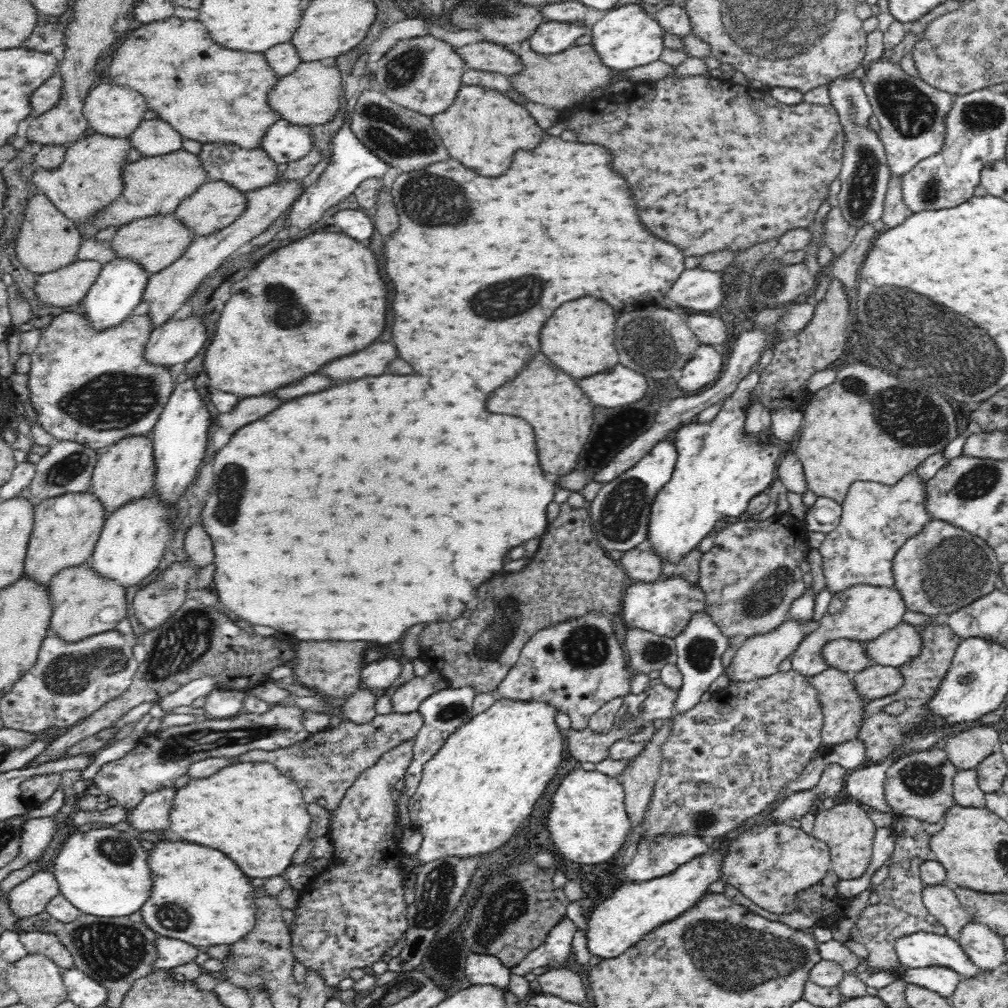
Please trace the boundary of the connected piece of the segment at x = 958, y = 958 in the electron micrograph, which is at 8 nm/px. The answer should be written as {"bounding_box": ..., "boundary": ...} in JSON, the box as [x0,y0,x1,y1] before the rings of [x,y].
{"bounding_box":[894,932,984,980],"boundary":[[[919,932],[900,938],[894,947],[900,963],[910,969],[942,966],[954,970],[966,980],[976,978],[984,972],[970,961],[960,944],[947,935]]]}

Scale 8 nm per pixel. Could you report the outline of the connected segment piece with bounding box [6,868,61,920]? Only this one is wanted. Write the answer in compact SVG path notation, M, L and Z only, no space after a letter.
M46 868L12 888L6 897L11 914L20 920L44 912L48 901L60 894L56 877Z

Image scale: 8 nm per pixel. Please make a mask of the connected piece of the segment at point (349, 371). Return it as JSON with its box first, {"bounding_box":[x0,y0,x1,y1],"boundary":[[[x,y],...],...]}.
{"bounding_box":[320,342,398,380],"boundary":[[[376,342],[358,354],[330,362],[326,368],[320,370],[320,374],[330,376],[334,380],[336,378],[344,380],[344,378],[378,376],[378,374],[384,374],[388,364],[396,358],[398,358],[396,346],[392,346],[388,342]]]}

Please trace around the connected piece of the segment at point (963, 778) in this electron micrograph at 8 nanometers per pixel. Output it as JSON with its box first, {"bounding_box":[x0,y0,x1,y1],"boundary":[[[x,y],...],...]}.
{"bounding_box":[953,769,985,808],"boundary":[[[962,769],[953,778],[955,804],[964,808],[985,806],[985,792],[978,786],[977,769]]]}

